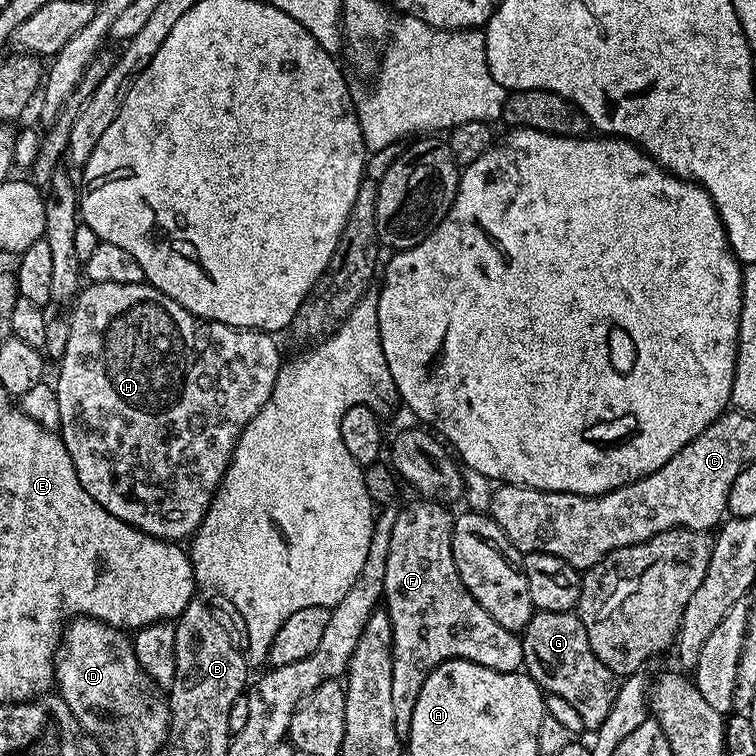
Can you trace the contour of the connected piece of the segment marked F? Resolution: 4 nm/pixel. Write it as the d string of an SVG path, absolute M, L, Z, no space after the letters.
M416 498L413 504L406 505L404 509L401 507L397 511L394 530L390 534L390 554L386 558L386 582L384 583L382 604L392 623L392 677L390 678L390 695L394 698L394 726L401 738L407 737L410 730L410 718L414 714L414 702L422 690L422 682L426 682L429 674L440 664L445 664L447 660L469 660L470 662L481 664L490 670L498 670L499 672L519 672L524 667L524 655L522 654L522 646L520 645L521 637L517 633L498 626L498 622L494 622L494 618L490 618L490 614L486 614L486 610L482 610L482 606L478 606L478 602L468 593L466 586L462 586L462 578L458 578L458 566L454 566L454 550L452 549L452 521L454 516L453 513L450 514L448 511L449 509L439 502Z

